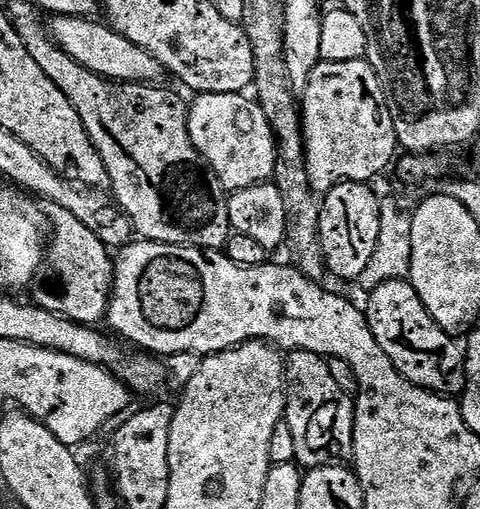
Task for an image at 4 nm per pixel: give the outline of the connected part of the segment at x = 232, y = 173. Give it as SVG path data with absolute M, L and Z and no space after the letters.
M244 93L197 94L188 109L188 128L194 149L212 166L225 191L241 191L272 179L276 138L255 98Z

